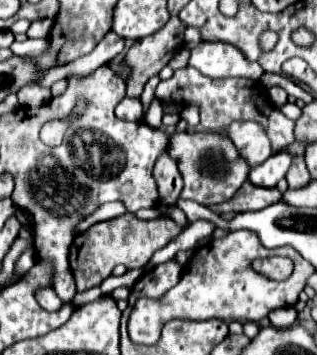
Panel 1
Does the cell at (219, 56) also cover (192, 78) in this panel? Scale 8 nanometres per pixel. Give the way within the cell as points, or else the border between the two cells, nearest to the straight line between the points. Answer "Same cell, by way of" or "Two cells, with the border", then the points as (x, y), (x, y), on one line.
Two cells, with the border (189, 64), (198, 69), (203, 75), (213, 79), (237, 77), (256, 82), (259, 81)

